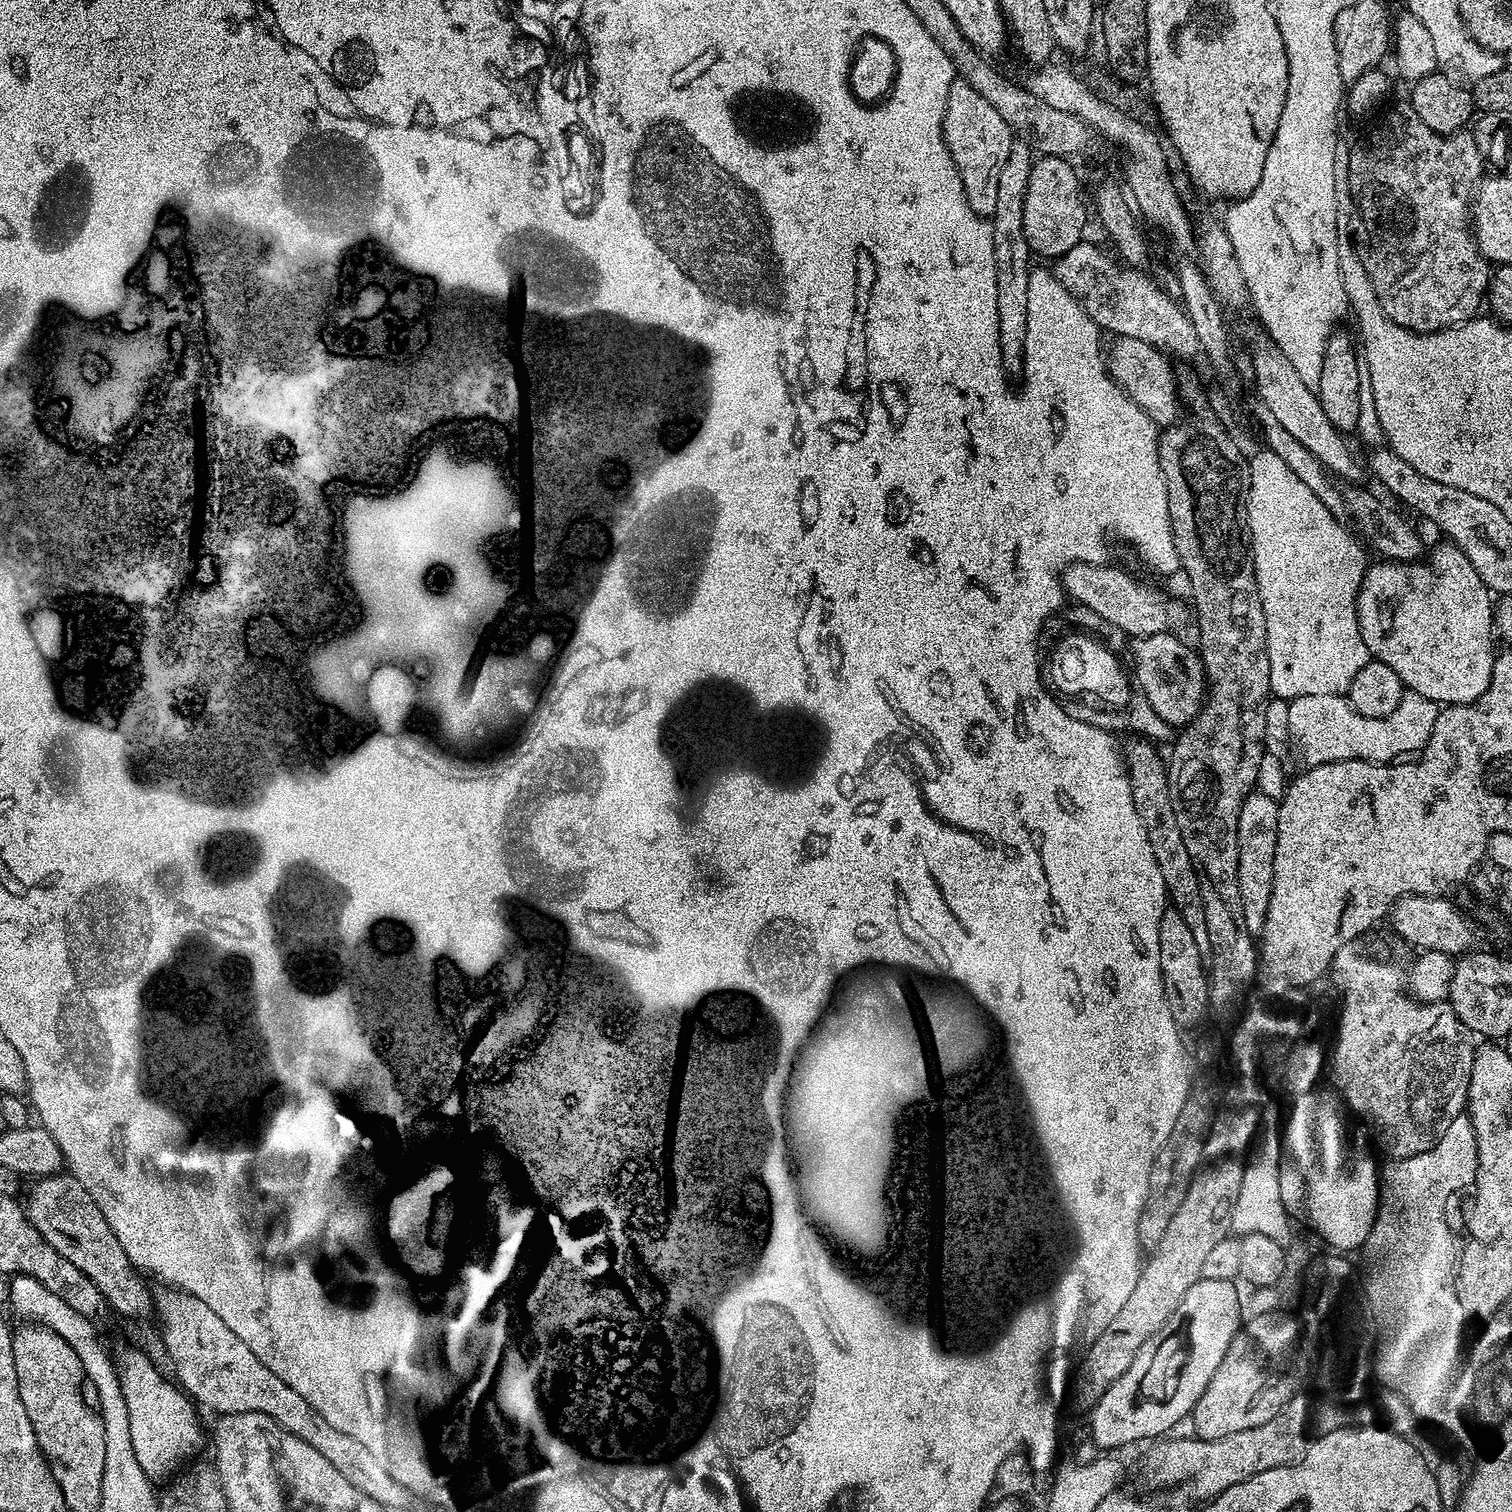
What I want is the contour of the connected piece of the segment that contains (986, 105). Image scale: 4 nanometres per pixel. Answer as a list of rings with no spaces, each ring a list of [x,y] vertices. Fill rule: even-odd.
[[[958,78],[950,86],[950,94],[946,94],[942,134],[962,180],[962,190],[970,210],[974,210],[977,216],[992,217],[998,202],[998,178],[1014,139],[1012,127],[998,110],[994,110],[994,106],[990,106],[990,102],[986,102],[986,98],[982,98],[982,94],[978,94],[978,90],[974,90],[974,86],[970,86],[970,82]]]

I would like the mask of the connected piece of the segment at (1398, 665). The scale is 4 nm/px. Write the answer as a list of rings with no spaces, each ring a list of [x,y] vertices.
[[[1443,542],[1427,557],[1428,564],[1424,564],[1423,559],[1419,560],[1384,560],[1380,564],[1373,563],[1368,571],[1364,574],[1364,581],[1360,587],[1360,593],[1356,599],[1357,620],[1360,623],[1361,636],[1369,648],[1369,654],[1372,658],[1380,660],[1386,666],[1390,666],[1398,674],[1405,689],[1410,692],[1422,694],[1422,698],[1430,698],[1434,703],[1441,706],[1451,706],[1454,704],[1469,704],[1486,690],[1492,681],[1494,674],[1494,662],[1496,661],[1497,649],[1492,649],[1492,640],[1494,641],[1494,596],[1490,589],[1484,585],[1478,570],[1474,570],[1474,562],[1466,558],[1466,554],[1451,542]]]

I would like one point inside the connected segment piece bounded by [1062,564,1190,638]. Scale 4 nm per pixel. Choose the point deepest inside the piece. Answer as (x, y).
(1138, 611)

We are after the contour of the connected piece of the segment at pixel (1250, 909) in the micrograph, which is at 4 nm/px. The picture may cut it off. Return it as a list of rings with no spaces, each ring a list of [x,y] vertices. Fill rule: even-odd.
[[[1253,790],[1242,802],[1242,810],[1238,814],[1238,891],[1242,894],[1242,914],[1246,918],[1246,926],[1249,932],[1259,934],[1266,922],[1266,910],[1270,910],[1270,890],[1274,890],[1274,850],[1278,847],[1278,814],[1280,813],[1279,803],[1275,799],[1271,800],[1266,793],[1261,790]]]

